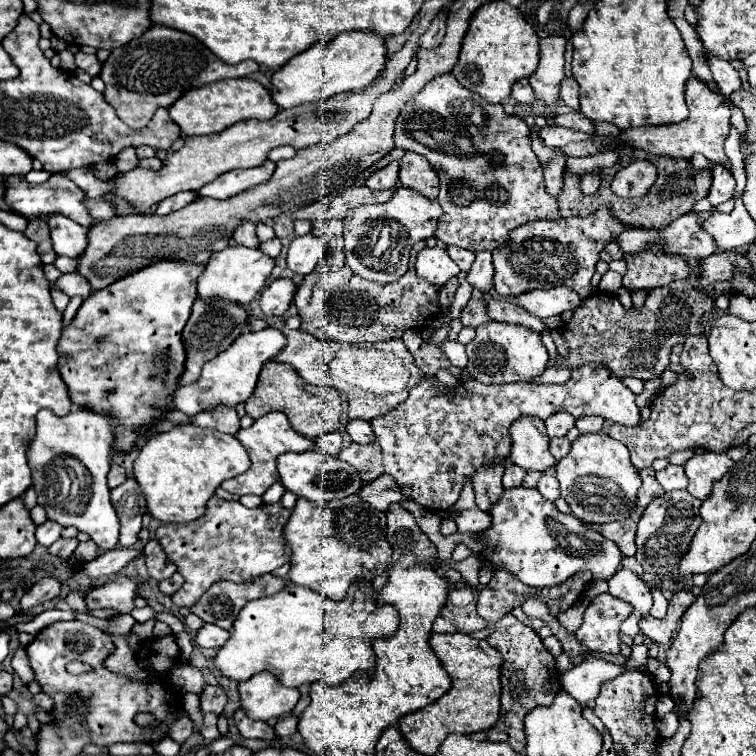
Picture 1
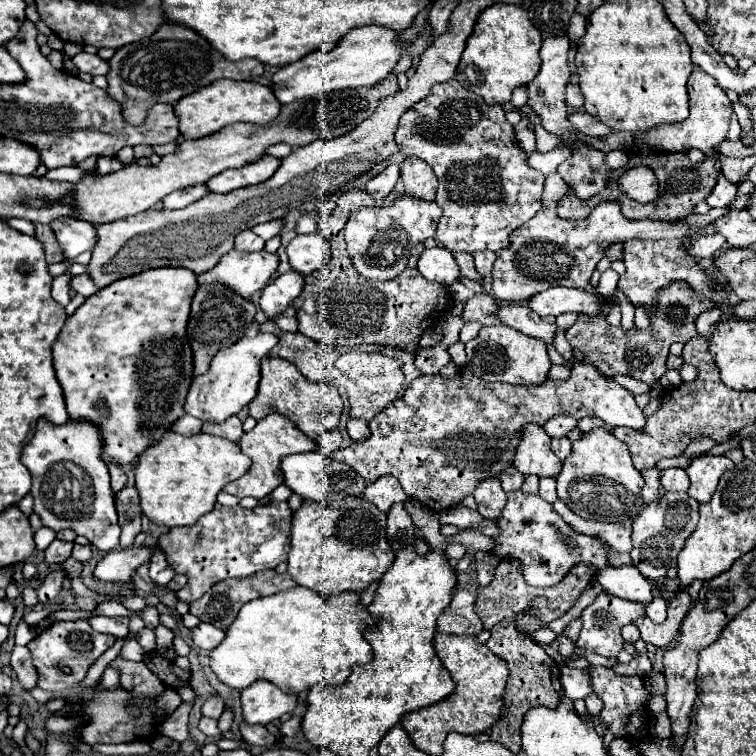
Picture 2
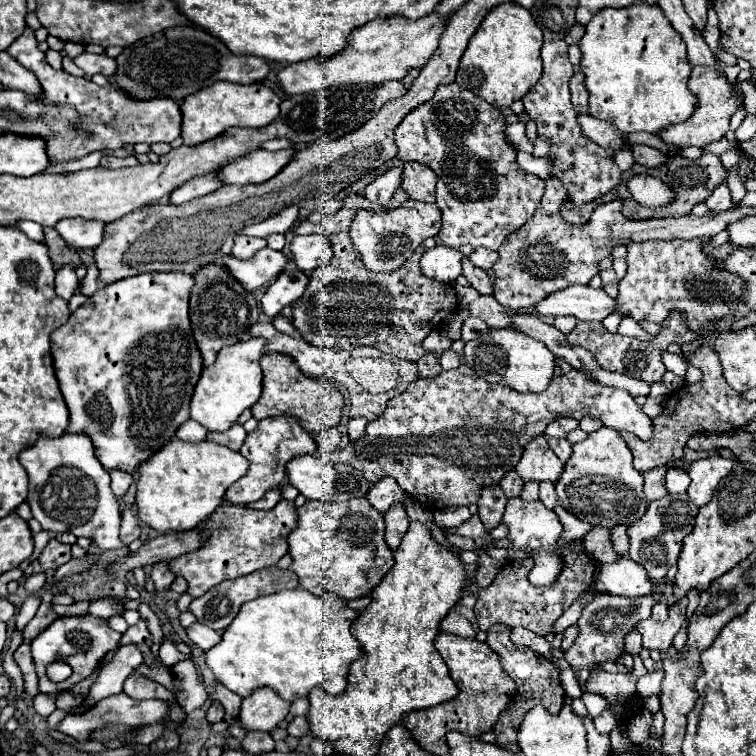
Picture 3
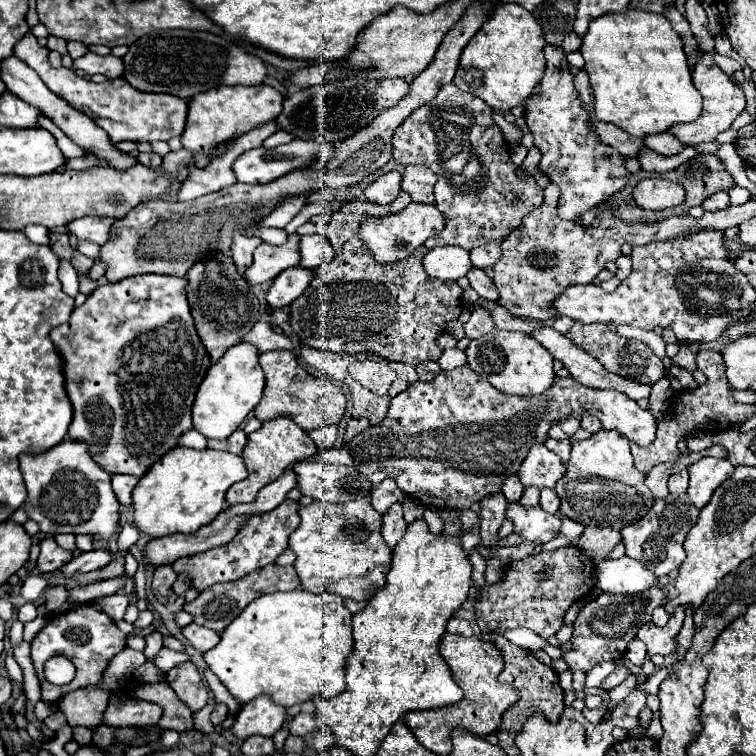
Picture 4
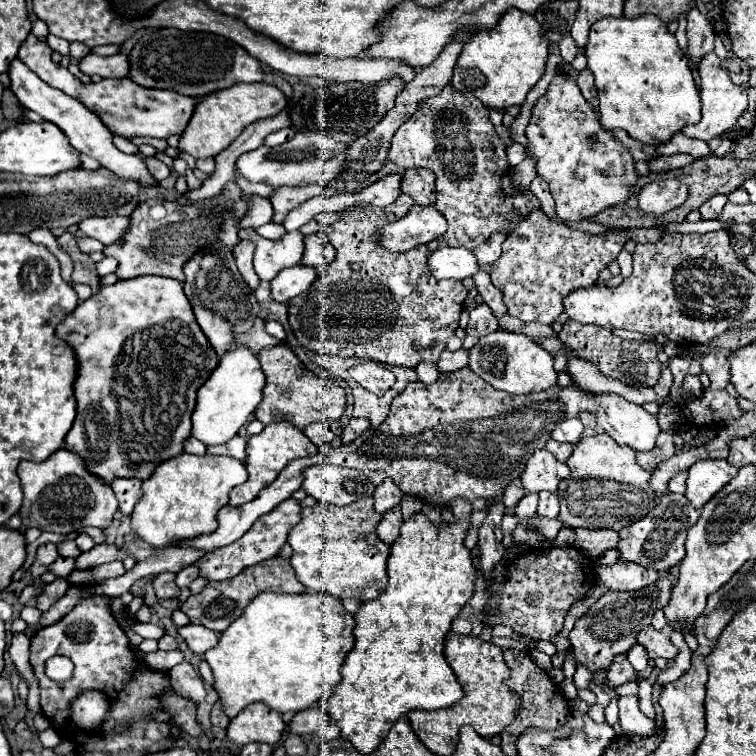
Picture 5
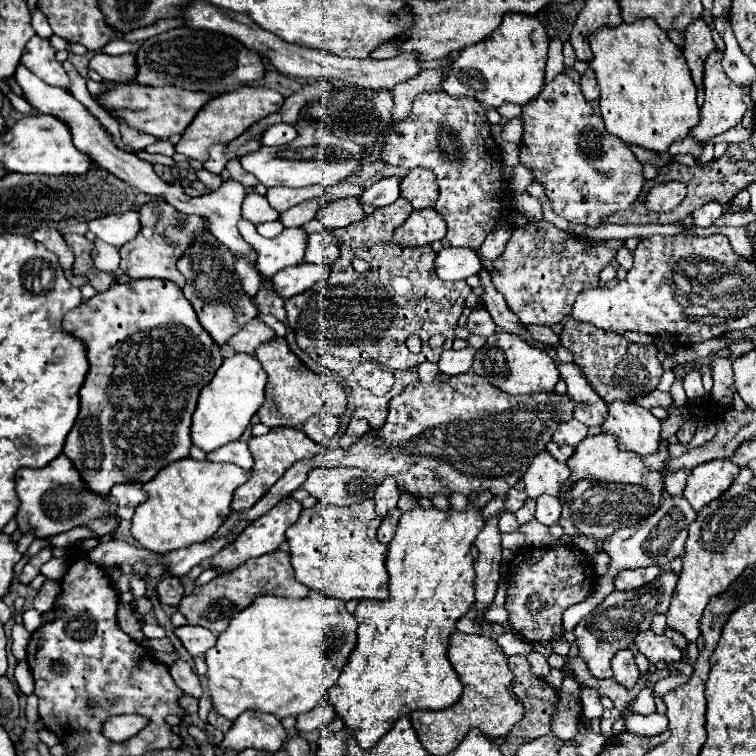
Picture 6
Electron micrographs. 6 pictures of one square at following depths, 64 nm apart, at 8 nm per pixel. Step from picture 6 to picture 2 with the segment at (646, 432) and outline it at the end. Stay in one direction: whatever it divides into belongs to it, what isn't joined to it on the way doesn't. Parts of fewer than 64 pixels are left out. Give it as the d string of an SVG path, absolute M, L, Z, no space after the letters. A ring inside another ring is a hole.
M576 362L566 382L546 380L538 386L486 384L476 376L470 378L468 368L460 368L454 380L446 380L440 374L416 378L404 398L392 402L370 420L372 434L368 440L354 442L332 454L332 458L350 464L366 482L392 474L406 496L440 512L460 504L480 480L498 476L512 464L518 432L524 424L536 422L542 426L556 414L568 414L576 420L596 416L612 428L628 426L642 430L646 424L634 396L612 378L604 378L592 364Z

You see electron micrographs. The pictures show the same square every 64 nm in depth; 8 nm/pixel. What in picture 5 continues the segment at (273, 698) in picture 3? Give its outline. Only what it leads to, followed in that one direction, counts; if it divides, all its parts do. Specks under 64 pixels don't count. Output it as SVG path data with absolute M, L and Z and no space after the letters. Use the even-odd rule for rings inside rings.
M250 704L240 712L240 716L232 718L226 736L236 746L246 746L248 742L266 742L278 744L284 732L284 720L280 712L272 712L266 704Z

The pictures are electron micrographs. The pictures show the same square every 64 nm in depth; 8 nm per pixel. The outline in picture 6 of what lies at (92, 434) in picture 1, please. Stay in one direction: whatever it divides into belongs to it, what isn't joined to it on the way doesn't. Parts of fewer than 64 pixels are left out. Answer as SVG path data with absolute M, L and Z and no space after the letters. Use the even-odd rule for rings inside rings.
M64 454L44 468L20 468L16 472L16 492L20 498L20 508L16 512L18 528L22 532L34 532L38 538L68 532L92 520L108 518L116 510L116 498L112 498L112 494L100 496L88 490L80 472Z

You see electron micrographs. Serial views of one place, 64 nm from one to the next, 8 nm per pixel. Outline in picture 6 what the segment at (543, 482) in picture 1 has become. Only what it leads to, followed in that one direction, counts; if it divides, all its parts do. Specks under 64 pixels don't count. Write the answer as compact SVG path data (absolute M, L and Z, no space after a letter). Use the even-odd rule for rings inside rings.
M538 496L536 498L536 520L542 522L544 526L550 526L554 522L558 522L560 518L560 500L556 496Z

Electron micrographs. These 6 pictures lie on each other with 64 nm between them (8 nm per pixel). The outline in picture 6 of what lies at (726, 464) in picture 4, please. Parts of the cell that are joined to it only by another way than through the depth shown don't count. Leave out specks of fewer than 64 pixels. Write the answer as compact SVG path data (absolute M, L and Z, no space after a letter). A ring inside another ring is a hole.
M710 460L708 464L700 464L692 468L692 474L688 476L684 498L696 512L700 512L708 502L716 500L728 484L732 484L738 472L740 468L730 460Z

